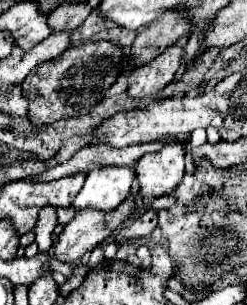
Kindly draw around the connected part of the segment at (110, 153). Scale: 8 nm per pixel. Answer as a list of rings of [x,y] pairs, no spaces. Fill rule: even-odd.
[[[95,144],[85,146],[83,150],[75,152],[67,162],[45,170],[41,176],[29,178],[31,182],[53,182],[63,176],[71,176],[77,172],[89,172],[95,166],[133,166],[145,152],[143,144],[127,146],[127,148],[113,148],[109,144]]]

